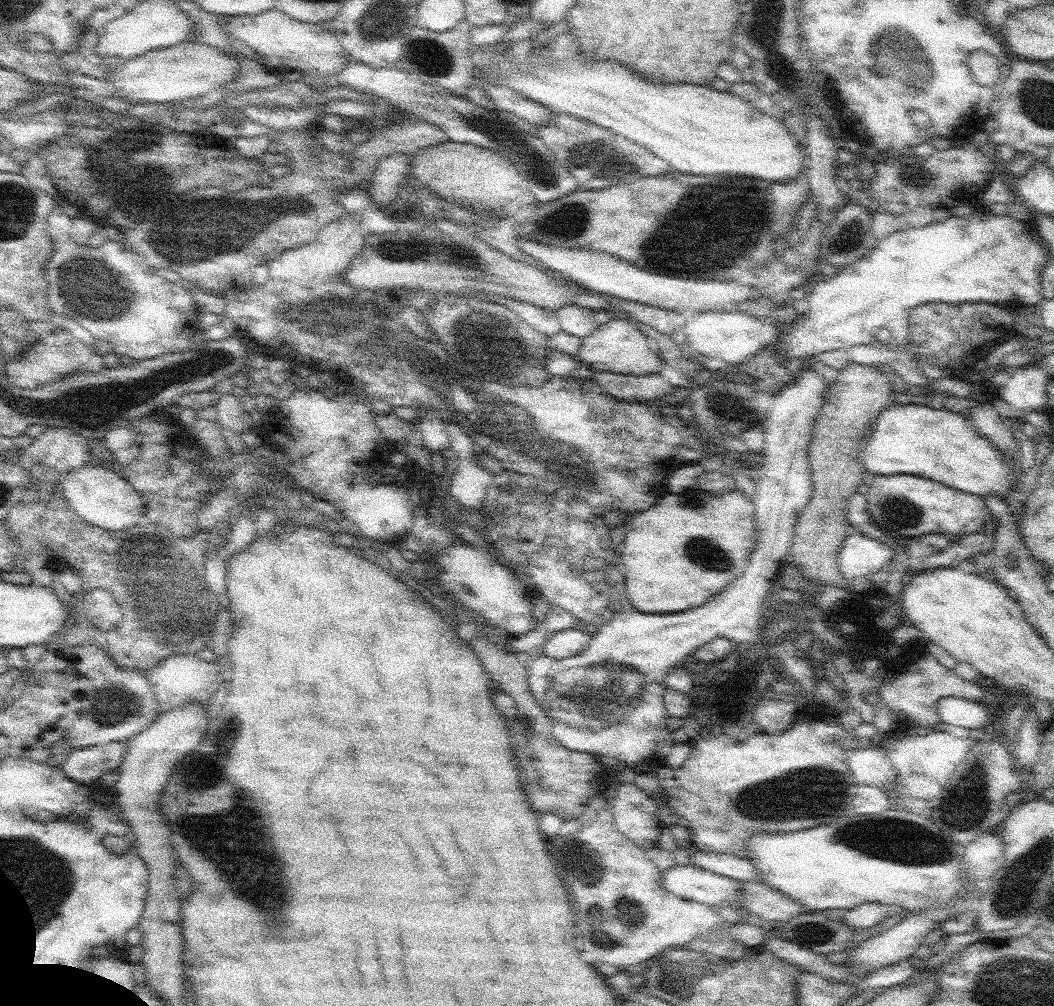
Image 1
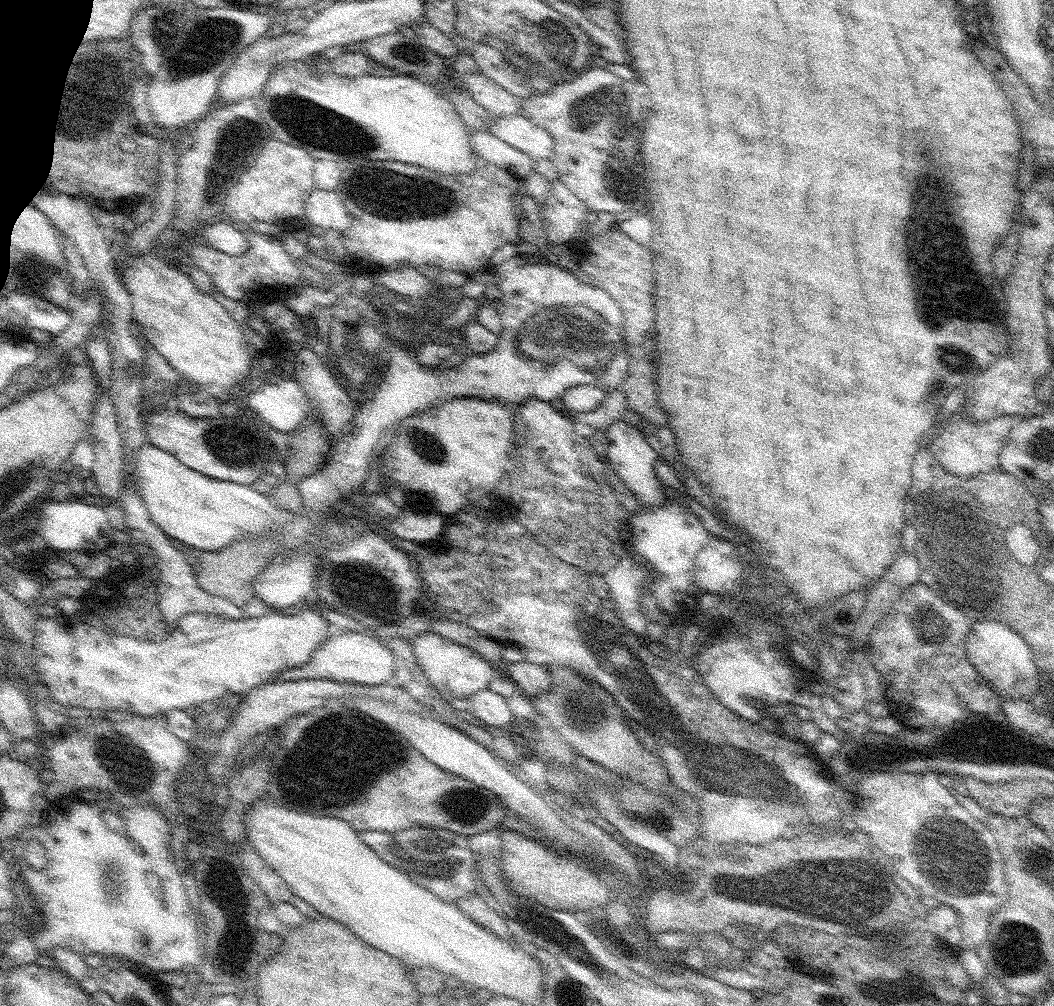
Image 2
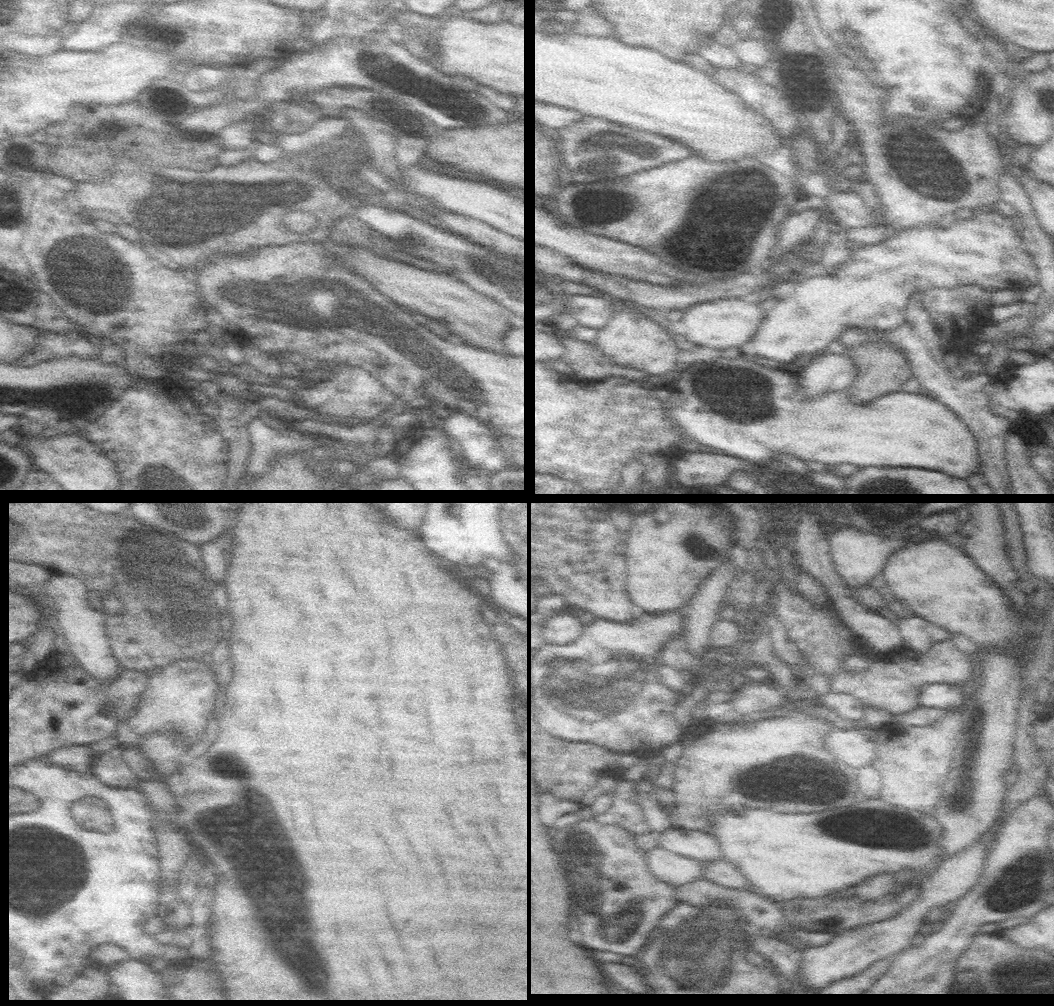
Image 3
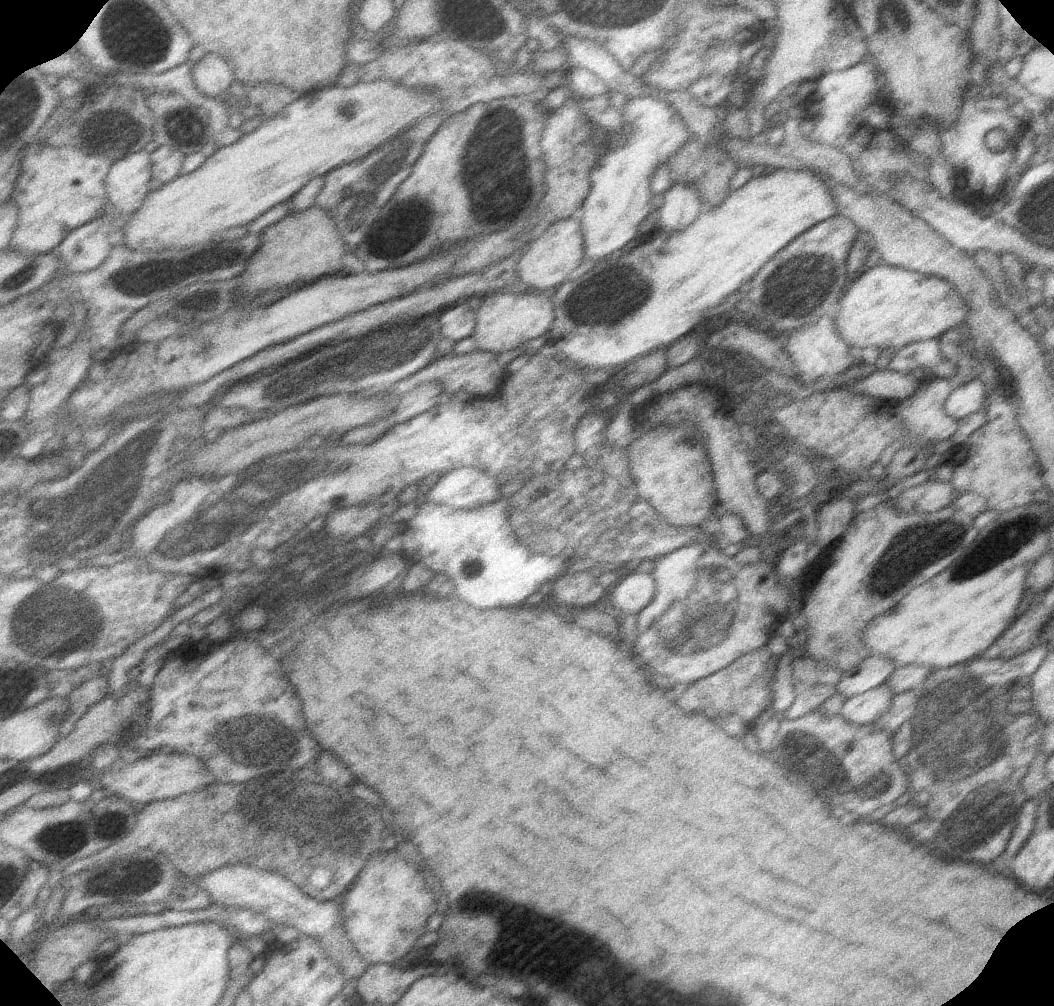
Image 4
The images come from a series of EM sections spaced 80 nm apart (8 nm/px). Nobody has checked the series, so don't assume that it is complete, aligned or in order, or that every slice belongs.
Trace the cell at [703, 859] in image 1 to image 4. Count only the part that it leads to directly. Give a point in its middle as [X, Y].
[875, 670]

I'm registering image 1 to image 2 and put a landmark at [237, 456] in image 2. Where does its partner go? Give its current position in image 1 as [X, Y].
[884, 502]

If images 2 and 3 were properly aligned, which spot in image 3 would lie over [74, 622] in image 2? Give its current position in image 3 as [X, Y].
[1009, 292]

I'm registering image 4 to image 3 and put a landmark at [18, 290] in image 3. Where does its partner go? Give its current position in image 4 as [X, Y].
[13, 681]

